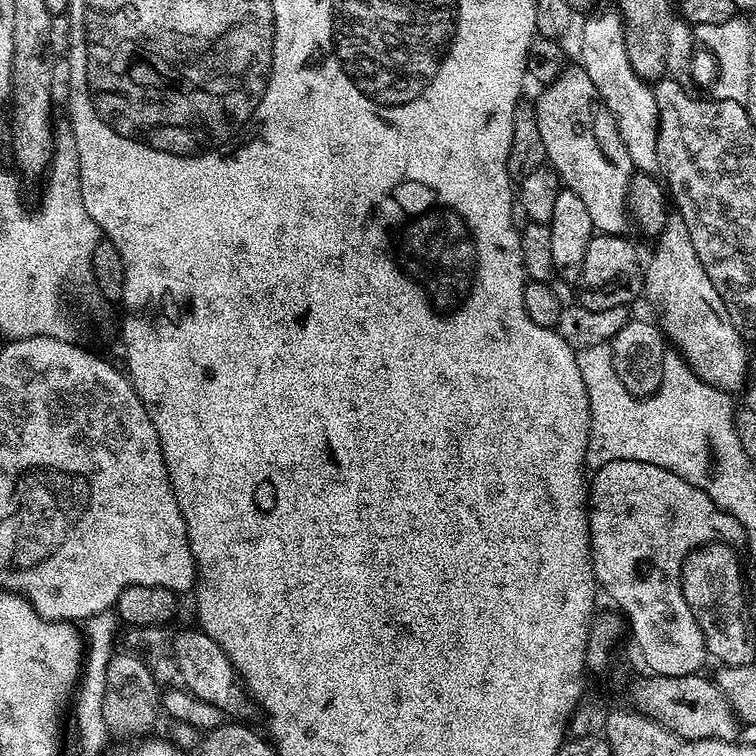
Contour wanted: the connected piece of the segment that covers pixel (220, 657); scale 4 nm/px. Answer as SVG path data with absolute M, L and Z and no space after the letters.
M191 626L180 632L172 640L172 660L176 663L176 672L180 675L179 683L193 692L202 702L220 709L228 718L248 718L254 712L254 704L243 684L240 683L236 670L220 646L199 627Z

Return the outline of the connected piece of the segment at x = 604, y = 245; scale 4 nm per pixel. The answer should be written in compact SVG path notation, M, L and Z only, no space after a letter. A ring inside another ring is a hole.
M593 235L590 246L586 246L586 259L578 281L580 298L578 304L588 310L609 310L611 307L631 305L631 300L644 291L644 268L642 256L624 236Z

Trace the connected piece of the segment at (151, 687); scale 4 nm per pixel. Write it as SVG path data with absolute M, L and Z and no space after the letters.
M128 650L117 651L106 668L106 694L103 695L103 717L109 733L120 742L136 742L147 737L156 724L156 712L161 711L161 693L156 692L152 672L139 660L139 655Z

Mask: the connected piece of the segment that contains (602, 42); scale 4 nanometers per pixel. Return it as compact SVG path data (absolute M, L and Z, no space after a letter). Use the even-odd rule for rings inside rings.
M619 11L595 12L591 13L593 16L580 28L579 67L584 68L586 74L590 74L590 82L594 82L594 90L598 90L604 111L608 113L611 123L618 126L620 144L626 150L626 154L630 154L633 169L638 172L659 173L660 119L653 85L634 74L630 66L624 41L624 20Z

